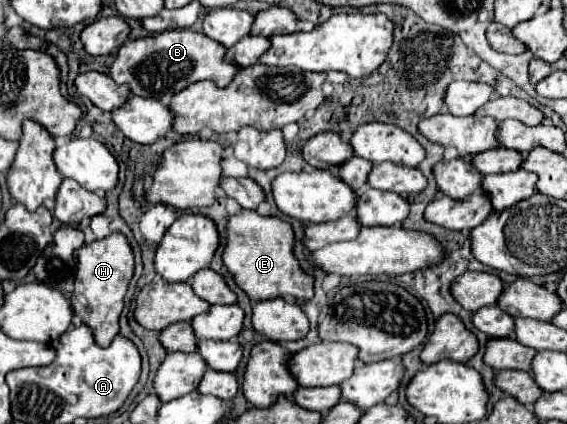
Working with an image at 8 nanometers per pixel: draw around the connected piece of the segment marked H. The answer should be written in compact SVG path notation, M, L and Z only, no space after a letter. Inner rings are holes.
M121 233L109 235L91 245L83 245L75 251L77 275L71 295L73 313L93 331L93 339L99 347L107 347L119 333L119 315L123 309L123 297L133 277L135 261L127 239Z

